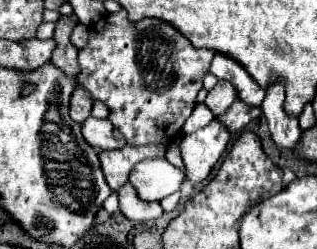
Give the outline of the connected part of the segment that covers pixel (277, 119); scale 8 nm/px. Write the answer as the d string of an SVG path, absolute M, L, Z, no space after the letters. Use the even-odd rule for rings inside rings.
M274 83L270 85L270 89L266 91L266 99L262 103L262 113L268 119L268 129L270 129L270 137L276 143L278 149L288 151L290 155L298 155L296 153L296 145L300 141L300 127L298 127L298 119L294 117L286 117L284 109L282 109L282 101L284 101L284 89L282 83Z

